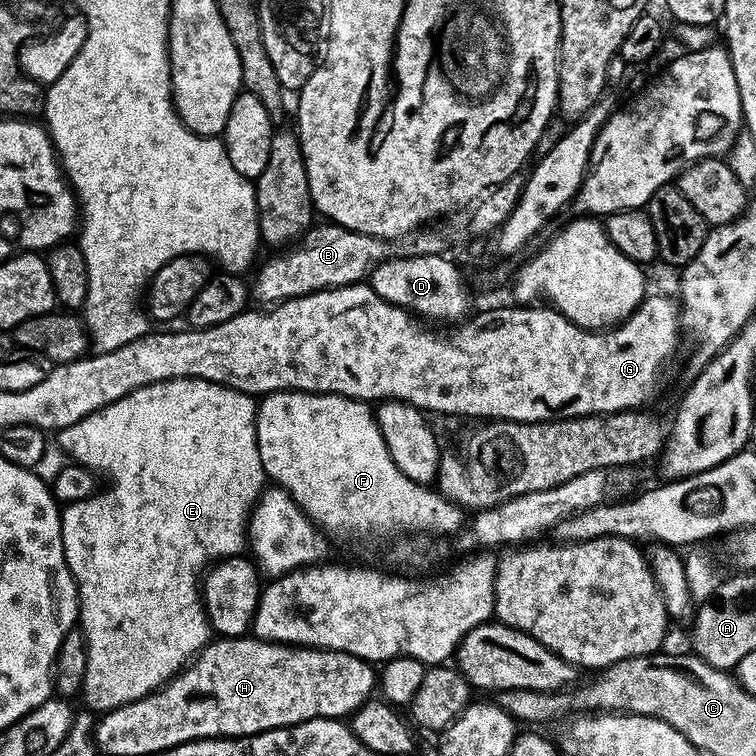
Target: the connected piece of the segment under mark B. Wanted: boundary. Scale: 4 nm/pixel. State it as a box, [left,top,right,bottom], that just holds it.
[250,222,444,306]

